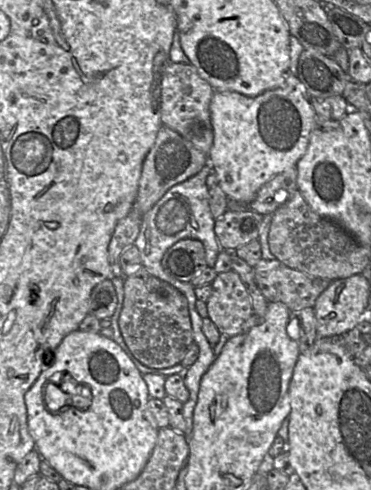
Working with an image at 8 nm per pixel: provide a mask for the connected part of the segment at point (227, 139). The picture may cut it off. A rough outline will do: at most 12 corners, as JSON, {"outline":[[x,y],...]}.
{"outline":[[290,72],[255,97],[215,91],[212,172],[252,202],[319,127]]}

